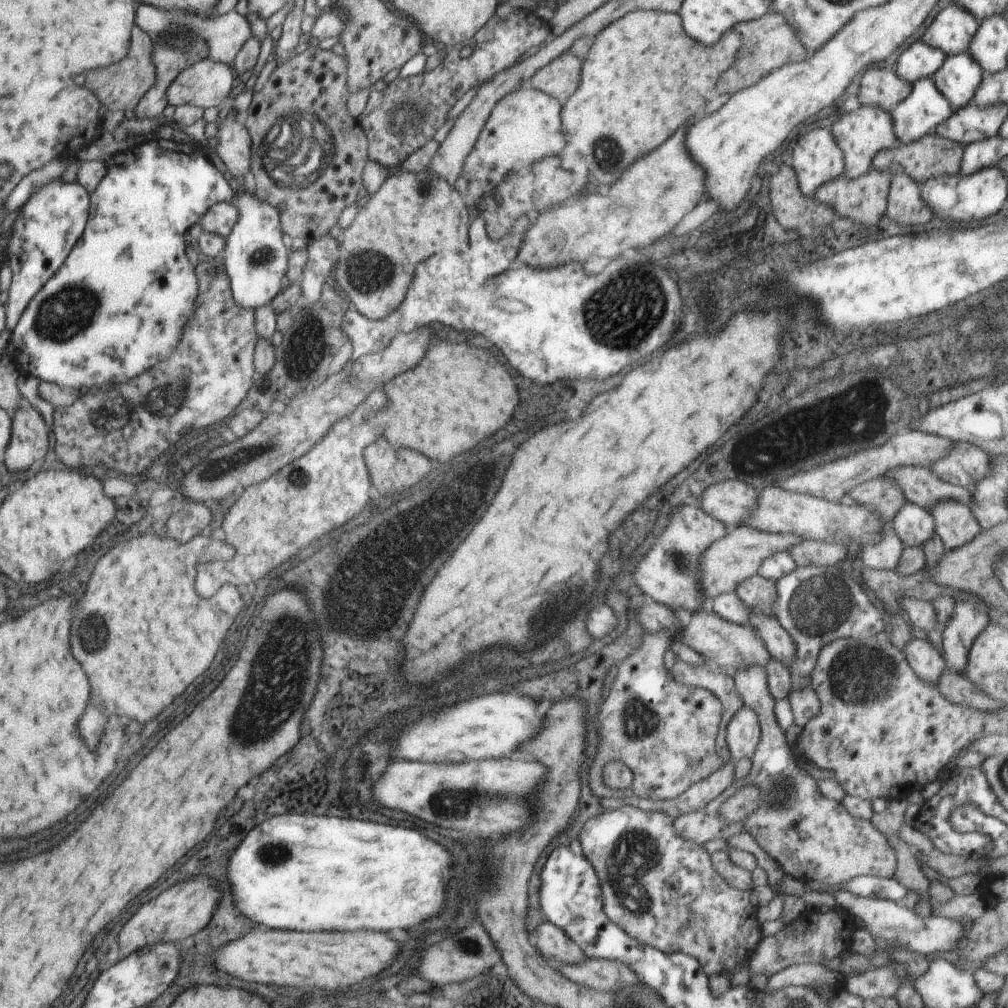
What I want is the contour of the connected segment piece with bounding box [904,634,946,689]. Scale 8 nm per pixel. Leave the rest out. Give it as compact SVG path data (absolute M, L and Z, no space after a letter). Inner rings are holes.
M913 634L910 643L905 647L904 655L918 678L935 689L938 688L940 677L946 669L945 662L927 640L915 638Z

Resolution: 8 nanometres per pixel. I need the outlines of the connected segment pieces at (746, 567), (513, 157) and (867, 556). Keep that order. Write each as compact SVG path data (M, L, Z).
M754 527L729 529L726 536L713 542L699 558L699 587L703 595L711 601L718 595L732 593L743 580L759 574L763 560L776 553L794 553L802 540L792 533L767 533Z
M524 86L498 101L454 183L469 209L470 220L480 216L478 205L498 188L510 171L556 156L564 150L566 140L560 124L560 108L562 103L558 99L532 86Z
M894 529L882 530L882 540L874 544L864 544L860 551L860 559L868 568L896 570L898 560L905 548L896 536Z

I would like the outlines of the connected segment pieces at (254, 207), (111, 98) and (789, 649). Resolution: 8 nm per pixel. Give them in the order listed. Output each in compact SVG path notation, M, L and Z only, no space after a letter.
M246 185L246 190L239 190L230 200L238 210L238 222L225 239L223 268L230 280L236 304L256 311L256 308L272 303L278 292L288 284L286 270L290 250L283 242L278 208L266 200L258 200L258 196L251 192L251 185Z
M134 25L131 44L126 58L105 68L88 71L85 88L98 98L104 110L119 111L134 110L146 92L153 88L156 81L155 67L152 61L152 44L154 38L148 36L144 30Z
M750 612L750 616L749 624L757 628L772 658L786 665L792 672L796 646L788 631L782 628L774 616L765 617L752 612Z

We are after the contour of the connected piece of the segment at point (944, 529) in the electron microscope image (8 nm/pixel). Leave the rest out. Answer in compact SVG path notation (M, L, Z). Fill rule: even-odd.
M942 500L930 508L934 517L935 532L940 536L946 552L968 544L982 528L972 516L971 508L964 502Z

